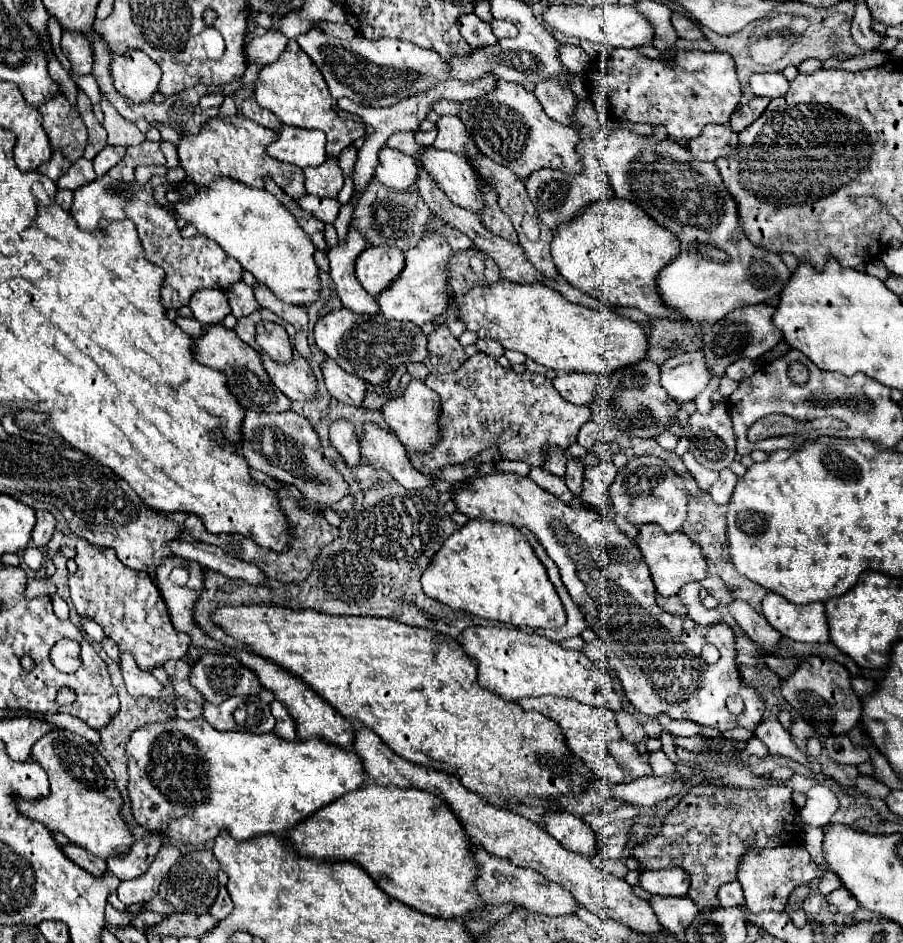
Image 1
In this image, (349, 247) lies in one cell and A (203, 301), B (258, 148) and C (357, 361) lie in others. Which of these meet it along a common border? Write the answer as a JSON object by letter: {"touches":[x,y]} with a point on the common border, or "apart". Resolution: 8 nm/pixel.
{"A":"apart","B":"apart","C":{"touches":[359,312]}}

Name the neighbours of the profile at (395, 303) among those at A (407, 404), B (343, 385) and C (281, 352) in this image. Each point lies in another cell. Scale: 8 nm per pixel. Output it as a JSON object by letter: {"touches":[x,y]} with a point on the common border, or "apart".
{"A":"apart","B":"apart","C":"apart"}

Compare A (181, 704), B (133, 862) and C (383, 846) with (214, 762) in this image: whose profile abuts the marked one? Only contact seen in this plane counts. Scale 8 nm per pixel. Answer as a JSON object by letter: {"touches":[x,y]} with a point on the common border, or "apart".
{"A":{"touches":[188,719]},"B":{"touches":[155,831]},"C":{"touches":[323,807]}}

